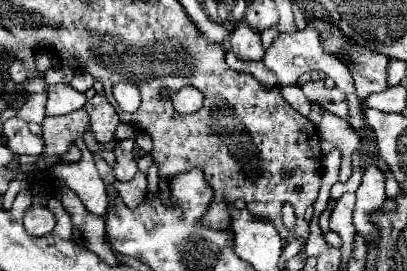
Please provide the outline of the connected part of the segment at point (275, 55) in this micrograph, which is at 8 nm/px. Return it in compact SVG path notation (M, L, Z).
M308 24L304 30L300 32L292 32L292 34L280 34L272 46L266 50L266 56L264 56L264 66L268 70L272 70L276 76L278 76L278 82L280 86L290 86L290 84L296 84L296 80L306 74L306 72L324 72L326 76L330 76L336 86L348 96L348 102L350 102L350 120L348 124L358 128L362 132L362 136L366 136L366 120L360 112L360 108L356 108L356 88L352 88L352 76L348 76L348 68L344 68L344 64L340 64L340 60L336 60L334 56L326 54L322 44L320 44L320 32L316 30L314 24Z

